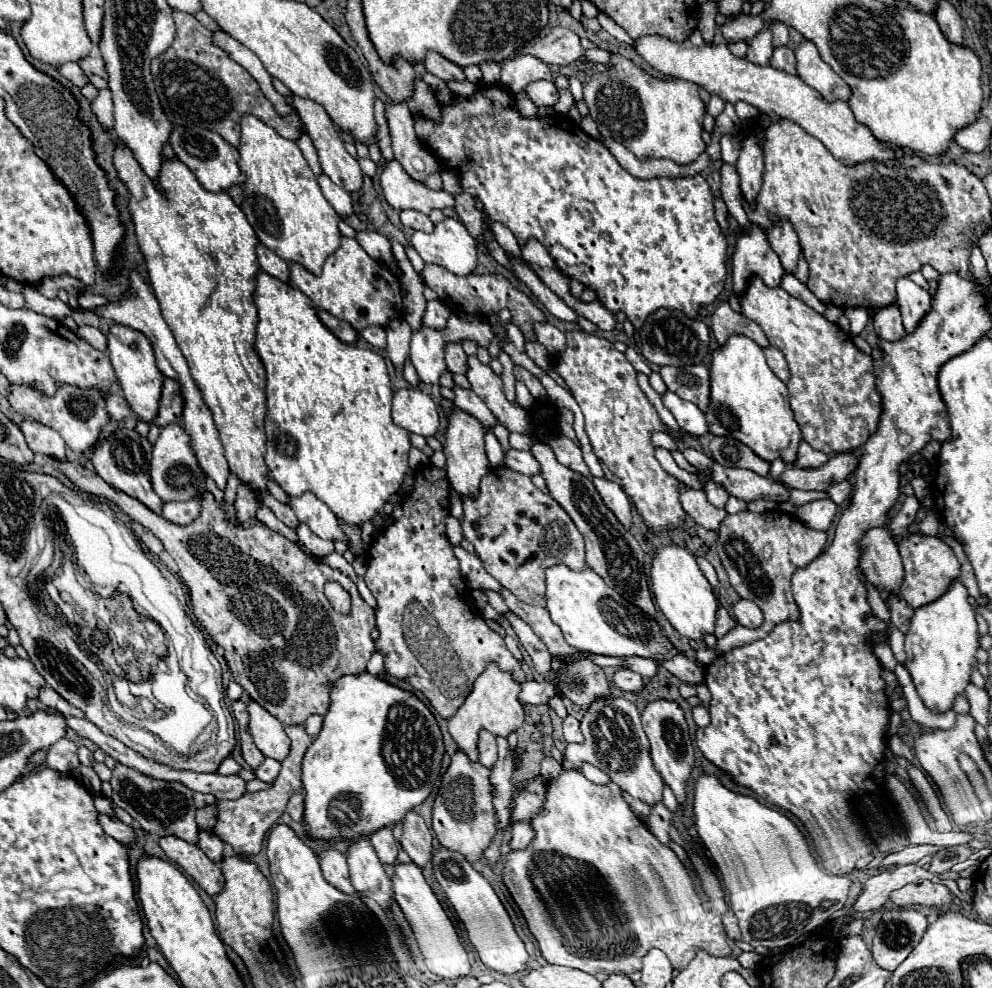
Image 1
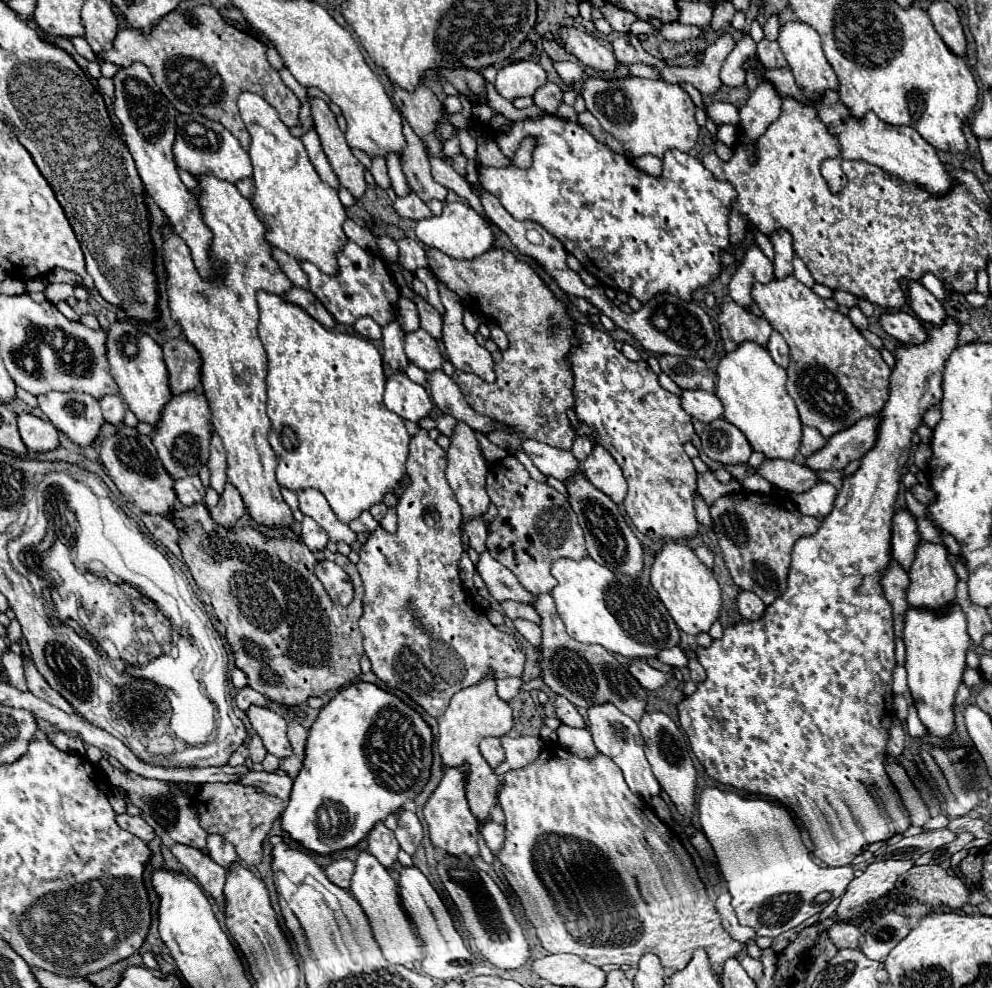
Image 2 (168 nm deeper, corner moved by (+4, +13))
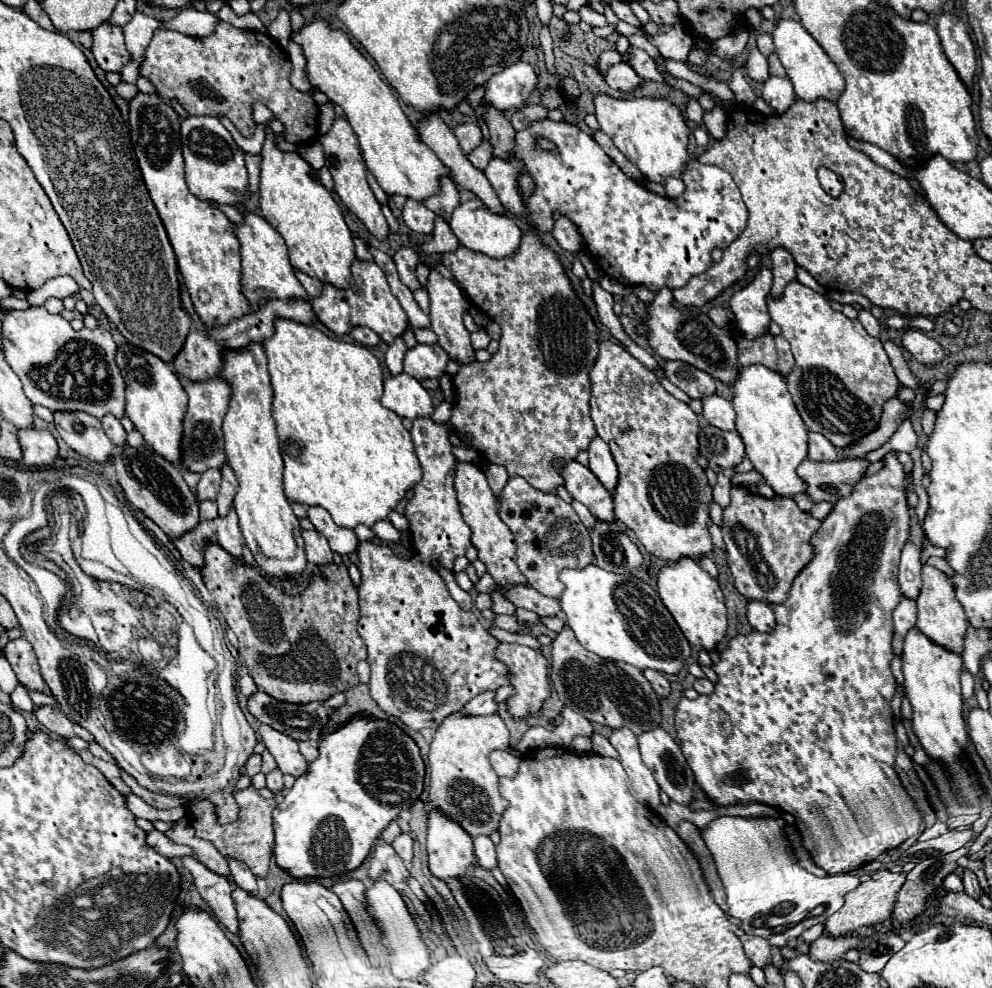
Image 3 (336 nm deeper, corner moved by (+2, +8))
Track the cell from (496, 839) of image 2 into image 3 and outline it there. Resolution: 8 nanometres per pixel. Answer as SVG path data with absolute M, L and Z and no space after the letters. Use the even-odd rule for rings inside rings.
M480 835L474 839L474 853L482 867L494 869L496 867L496 845L488 835Z

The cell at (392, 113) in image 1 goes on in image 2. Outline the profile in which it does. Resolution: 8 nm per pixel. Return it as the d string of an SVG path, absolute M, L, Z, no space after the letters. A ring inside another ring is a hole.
M404 122L404 136L408 146L402 152L402 170L406 174L406 180L412 192L418 194L418 198L424 202L428 200L444 202L448 190L432 178L428 152L424 150L424 144L420 142L420 138L412 134L412 128L408 126L408 122Z

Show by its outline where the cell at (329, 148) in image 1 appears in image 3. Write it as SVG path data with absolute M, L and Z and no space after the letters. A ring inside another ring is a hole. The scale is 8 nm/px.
M336 117L330 131L322 137L322 147L324 147L324 155L326 155L326 167L334 177L334 185L336 185L336 193L338 197L344 201L344 205L358 215L358 219L366 225L366 229L376 237L376 239L384 239L388 235L388 223L380 211L380 205L372 193L372 189L368 187L366 181L366 165L356 141L356 135L350 127L350 123L344 117Z

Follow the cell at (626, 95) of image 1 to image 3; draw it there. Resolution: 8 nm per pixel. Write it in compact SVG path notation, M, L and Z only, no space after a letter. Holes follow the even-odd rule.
M594 95L596 119L600 129L614 141L614 145L650 179L662 183L666 177L682 175L688 155L690 129L678 105L668 99L636 97L636 99L614 99L610 95Z

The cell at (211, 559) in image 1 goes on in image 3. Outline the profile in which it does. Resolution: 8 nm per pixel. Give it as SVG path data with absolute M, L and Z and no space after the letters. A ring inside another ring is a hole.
M206 543L200 575L216 601L216 609L238 637L240 661L248 669L258 689L266 691L278 701L312 703L324 701L360 683L356 665L358 661L366 659L366 645L356 631L360 619L358 587L352 583L346 565L326 563L326 567L316 567L308 587L302 593L286 595L282 589L270 585L264 577L258 577L258 571L242 559L234 559L226 549L218 547L216 543Z

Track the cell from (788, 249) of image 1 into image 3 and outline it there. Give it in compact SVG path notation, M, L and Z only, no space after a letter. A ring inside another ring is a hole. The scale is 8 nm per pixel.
M776 247L770 253L772 261L772 273L774 273L774 285L772 285L772 297L780 297L784 287L796 279L796 263L792 255L784 247Z

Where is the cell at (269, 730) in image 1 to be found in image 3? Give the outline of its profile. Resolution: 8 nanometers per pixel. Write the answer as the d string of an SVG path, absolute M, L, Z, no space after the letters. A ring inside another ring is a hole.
M260 725L258 733L262 735L266 749L274 755L278 769L282 773L290 773L294 777L300 777L300 775L306 773L308 763L300 755L298 743L294 739L290 739L288 735L284 735L280 731L274 731L270 725Z

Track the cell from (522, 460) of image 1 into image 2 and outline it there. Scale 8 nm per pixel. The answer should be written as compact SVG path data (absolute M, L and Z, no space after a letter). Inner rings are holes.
M524 440L522 448L530 456L534 466L546 476L554 476L564 482L564 480L570 480L574 474L582 472L578 460L568 450L548 446L538 440Z

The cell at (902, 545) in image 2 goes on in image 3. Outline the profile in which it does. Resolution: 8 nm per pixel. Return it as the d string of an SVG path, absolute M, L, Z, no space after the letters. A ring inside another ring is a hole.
M906 543L902 549L902 561L898 565L900 573L898 573L898 583L900 589L904 593L904 597L916 599L922 587L920 581L920 569L922 569L922 561L920 561L920 549L914 543Z

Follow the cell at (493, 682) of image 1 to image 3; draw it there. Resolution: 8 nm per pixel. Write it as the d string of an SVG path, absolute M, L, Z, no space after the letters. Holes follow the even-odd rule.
M448 715L430 743L430 803L426 809L442 809L472 837L496 831L500 815L506 809L506 799L498 793L498 775L488 763L488 753L508 747L510 733L500 715Z

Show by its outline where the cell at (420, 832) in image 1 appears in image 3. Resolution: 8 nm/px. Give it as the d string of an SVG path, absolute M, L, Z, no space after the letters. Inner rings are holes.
M408 833L398 835L398 837L394 839L392 847L394 847L394 851L404 859L404 863L410 863L410 861L412 861L412 847L414 847L412 835L408 835Z

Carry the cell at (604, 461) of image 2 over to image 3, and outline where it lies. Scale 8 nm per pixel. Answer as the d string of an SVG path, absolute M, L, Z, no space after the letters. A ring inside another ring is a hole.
M594 437L588 447L588 455L590 455L590 471L612 493L614 487L618 485L618 465L614 463L608 445L600 437Z

